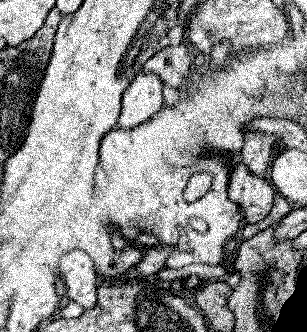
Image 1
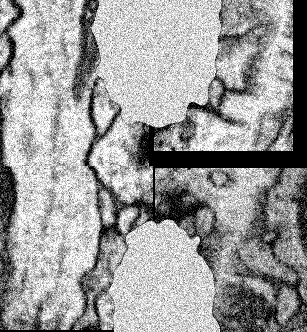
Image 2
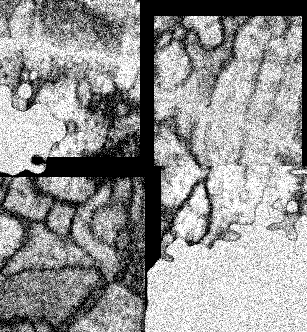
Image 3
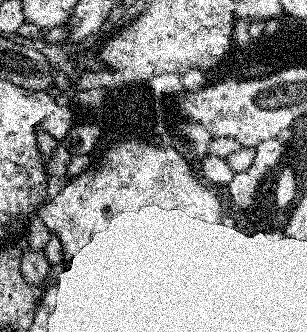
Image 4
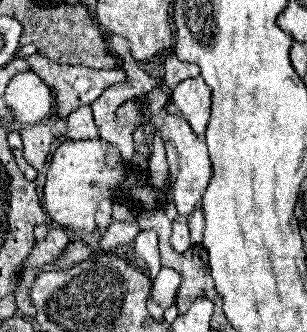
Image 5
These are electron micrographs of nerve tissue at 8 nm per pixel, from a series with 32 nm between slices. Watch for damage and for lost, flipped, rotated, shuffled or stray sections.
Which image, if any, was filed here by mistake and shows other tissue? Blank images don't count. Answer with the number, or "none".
4

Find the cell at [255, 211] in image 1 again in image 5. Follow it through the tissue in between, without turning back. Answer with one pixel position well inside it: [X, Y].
[39, 138]

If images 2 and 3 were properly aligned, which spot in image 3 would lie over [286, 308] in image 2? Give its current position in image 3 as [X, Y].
[24, 14]

